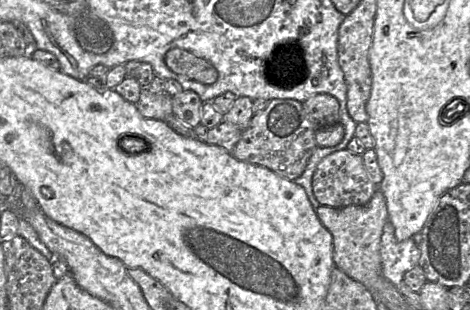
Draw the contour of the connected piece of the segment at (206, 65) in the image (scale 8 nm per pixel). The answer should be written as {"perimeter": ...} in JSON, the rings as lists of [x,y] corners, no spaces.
{"perimeter":[[[183,48],[169,49],[165,54],[165,63],[174,73],[202,84],[211,85],[218,79],[218,72],[212,63]]]}

